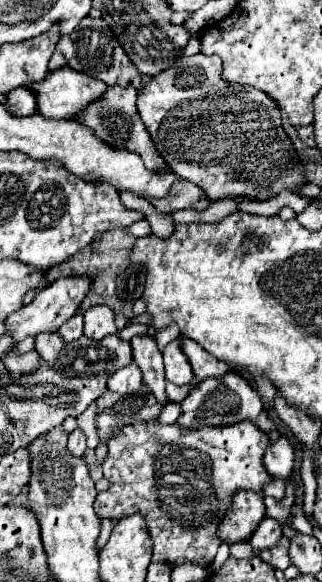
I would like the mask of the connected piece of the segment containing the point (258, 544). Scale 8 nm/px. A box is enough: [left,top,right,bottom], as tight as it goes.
[250,518,284,550]

